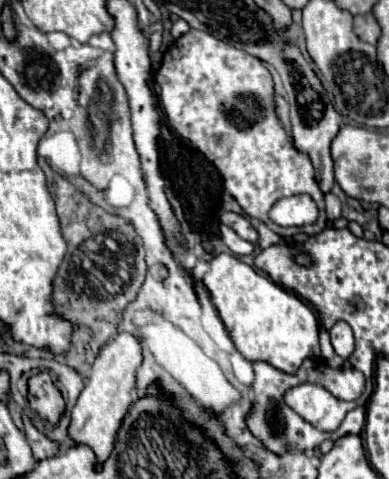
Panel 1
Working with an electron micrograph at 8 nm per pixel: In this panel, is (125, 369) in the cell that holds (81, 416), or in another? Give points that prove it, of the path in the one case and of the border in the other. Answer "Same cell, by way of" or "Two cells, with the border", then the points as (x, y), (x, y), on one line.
Same cell, by way of (95, 384)

